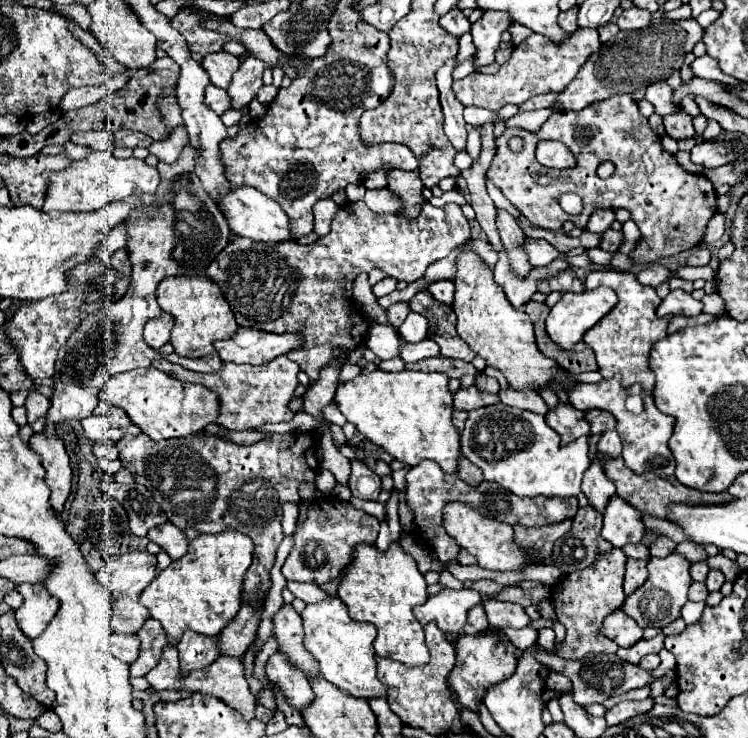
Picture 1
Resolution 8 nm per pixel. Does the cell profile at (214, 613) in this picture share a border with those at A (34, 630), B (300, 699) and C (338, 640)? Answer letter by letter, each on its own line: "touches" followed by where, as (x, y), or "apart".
A: apart
B: apart
C: apart

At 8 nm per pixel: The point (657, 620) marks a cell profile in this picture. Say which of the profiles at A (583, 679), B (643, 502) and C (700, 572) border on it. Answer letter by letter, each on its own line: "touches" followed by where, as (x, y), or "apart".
A: apart
B: apart
C: touches (689, 572)

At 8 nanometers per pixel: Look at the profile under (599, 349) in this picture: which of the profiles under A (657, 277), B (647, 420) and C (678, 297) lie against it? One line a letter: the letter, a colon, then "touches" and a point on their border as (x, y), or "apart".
A: touches (643, 283)
B: touches (630, 385)
C: touches (656, 311)

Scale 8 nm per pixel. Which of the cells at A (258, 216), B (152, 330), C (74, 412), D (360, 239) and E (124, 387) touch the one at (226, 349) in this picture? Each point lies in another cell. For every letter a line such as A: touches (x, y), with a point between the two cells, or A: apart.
A: apart
B: apart
C: touches (220, 357)
D: touches (279, 332)
E: apart

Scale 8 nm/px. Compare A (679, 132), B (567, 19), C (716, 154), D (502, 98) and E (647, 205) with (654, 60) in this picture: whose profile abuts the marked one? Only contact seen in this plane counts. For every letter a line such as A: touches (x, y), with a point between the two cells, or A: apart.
A: apart
B: apart
C: apart
D: touches (579, 69)
E: touches (592, 103)

